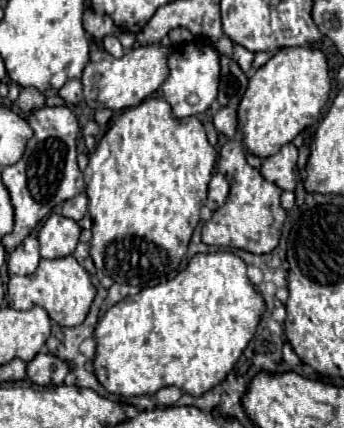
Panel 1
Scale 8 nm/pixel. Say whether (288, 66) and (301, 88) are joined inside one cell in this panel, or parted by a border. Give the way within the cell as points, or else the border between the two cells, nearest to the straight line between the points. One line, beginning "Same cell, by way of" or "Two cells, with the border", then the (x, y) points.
Same cell, by way of (299, 81)

